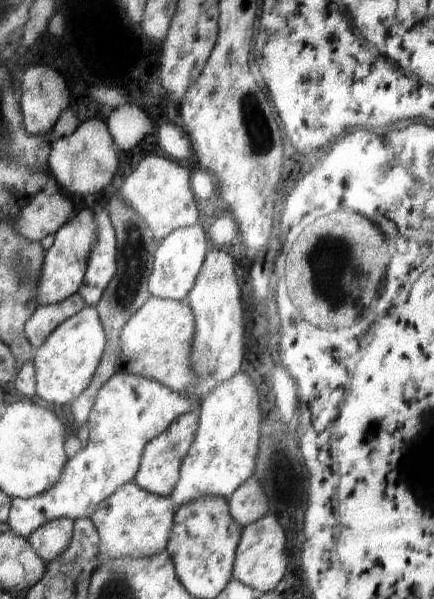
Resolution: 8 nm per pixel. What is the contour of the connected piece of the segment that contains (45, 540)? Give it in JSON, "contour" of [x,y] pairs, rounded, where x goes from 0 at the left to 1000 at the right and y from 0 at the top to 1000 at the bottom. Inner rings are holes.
{"contour":[[[154,865],[118,870],[85,883],[62,903],[81,925],[90,927],[90,933],[111,942],[154,918],[168,876],[171,870]]]}

